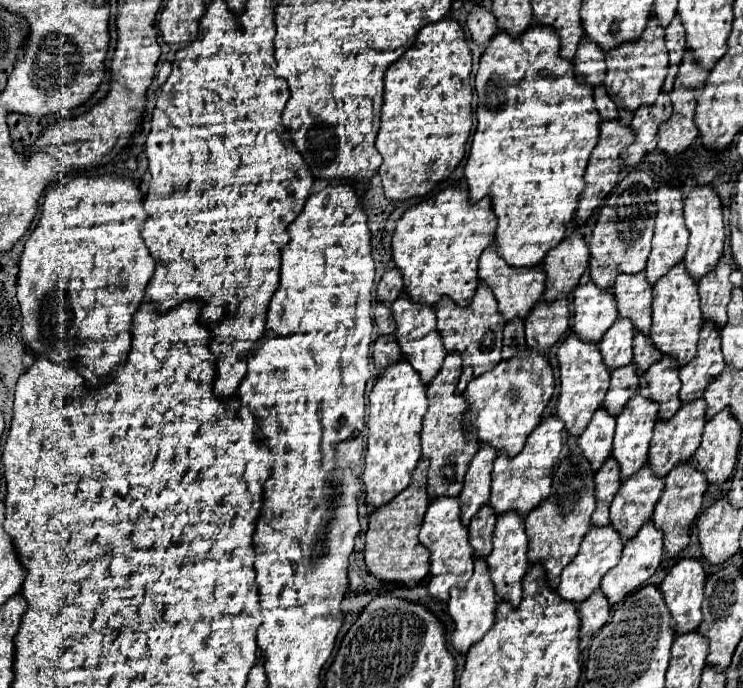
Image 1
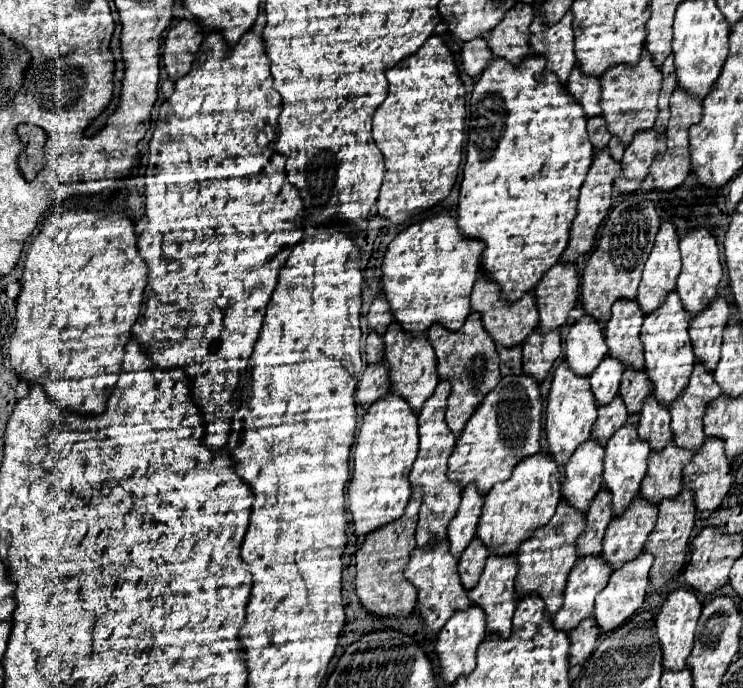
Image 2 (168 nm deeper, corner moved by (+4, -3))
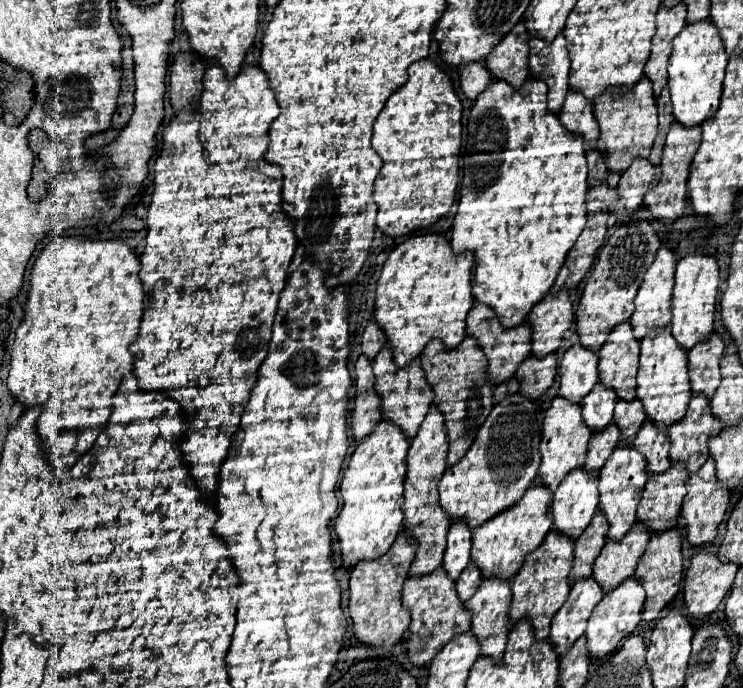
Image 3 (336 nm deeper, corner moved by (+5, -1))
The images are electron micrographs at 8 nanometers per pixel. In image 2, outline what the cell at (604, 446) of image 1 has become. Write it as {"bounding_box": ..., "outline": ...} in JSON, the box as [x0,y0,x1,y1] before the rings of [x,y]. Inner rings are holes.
{"bounding_box":[562,440,604,512],"outline":[[[588,440],[566,464],[562,498],[566,498],[578,512],[586,512],[602,488],[602,458],[604,446],[596,440]]]}

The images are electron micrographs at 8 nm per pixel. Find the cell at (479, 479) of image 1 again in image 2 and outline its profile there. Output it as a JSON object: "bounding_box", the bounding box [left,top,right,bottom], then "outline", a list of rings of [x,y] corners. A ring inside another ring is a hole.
{"bounding_box":[448,488,484,560],"outline":[[[466,488],[466,492],[462,492],[462,504],[448,526],[450,552],[452,556],[456,556],[456,560],[476,536],[476,524],[480,520],[482,504],[484,498],[478,492],[474,492],[474,488]]]}

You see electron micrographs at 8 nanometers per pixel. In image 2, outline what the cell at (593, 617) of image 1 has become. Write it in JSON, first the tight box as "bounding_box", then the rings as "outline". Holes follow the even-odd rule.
{"bounding_box":[568,616,600,666],"outline":[[[592,616],[582,620],[582,624],[578,628],[568,632],[568,638],[570,638],[570,656],[568,656],[570,666],[582,666],[588,660],[588,656],[594,650],[594,644],[596,644],[598,636],[600,636],[600,632],[598,632]]]}

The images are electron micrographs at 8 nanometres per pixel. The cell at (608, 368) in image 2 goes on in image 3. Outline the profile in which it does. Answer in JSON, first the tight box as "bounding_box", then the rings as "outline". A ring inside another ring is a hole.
{"bounding_box":[581,382,615,432],"outline":[[[597,382],[597,386],[585,396],[585,400],[581,402],[583,420],[593,432],[605,428],[613,420],[615,400],[615,390],[609,390],[607,386],[603,386],[603,382]]]}

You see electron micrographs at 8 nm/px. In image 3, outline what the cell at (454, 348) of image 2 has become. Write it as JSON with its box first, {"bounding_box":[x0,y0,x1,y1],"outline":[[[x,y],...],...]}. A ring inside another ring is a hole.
{"bounding_box":[419,336,495,466],"outline":[[[469,336],[453,350],[447,350],[441,340],[433,338],[425,346],[419,358],[425,370],[425,378],[435,392],[435,404],[445,416],[445,426],[447,426],[447,436],[449,436],[447,464],[453,466],[465,456],[479,426],[485,422],[485,418],[491,412],[495,386],[493,382],[489,382],[489,376],[485,374],[485,354],[481,346],[477,346],[477,340]]]}

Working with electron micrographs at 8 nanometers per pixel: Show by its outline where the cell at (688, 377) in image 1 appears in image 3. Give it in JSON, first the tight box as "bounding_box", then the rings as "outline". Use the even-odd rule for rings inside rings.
{"bounding_box":[667,394,721,472],"outline":[[[693,394],[685,418],[677,420],[667,428],[673,462],[685,462],[689,472],[697,472],[699,466],[709,458],[707,438],[721,432],[721,420],[713,418],[709,400],[703,394]]]}

